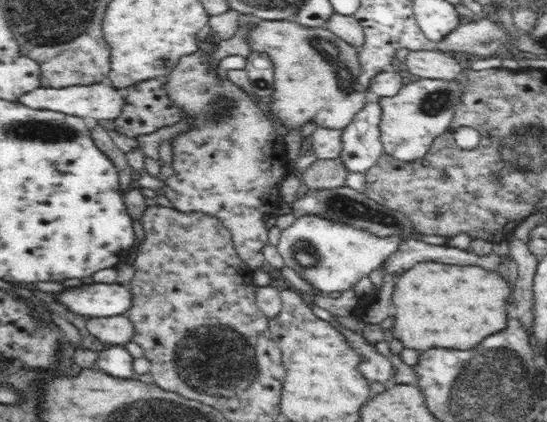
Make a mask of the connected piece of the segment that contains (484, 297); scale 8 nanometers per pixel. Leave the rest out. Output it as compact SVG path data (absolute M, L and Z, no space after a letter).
M418 262L415 266L409 268L405 272L398 275L396 280L393 294L391 297L391 304L395 310L395 322L390 330L387 330L388 338L396 338L403 343L404 348L414 348L415 350L427 350L430 348L457 348L457 350L463 350L463 348L471 348L475 346L477 342L481 342L485 336L503 330L507 328L507 306L505 306L505 300L511 296L511 288L509 283L501 278L498 272L489 272L489 270L483 270L479 266L453 266L453 264L439 264L439 262Z

